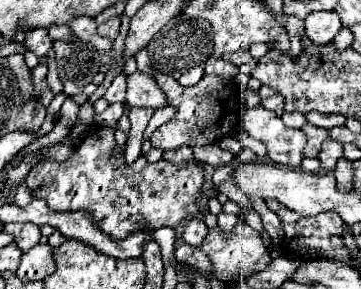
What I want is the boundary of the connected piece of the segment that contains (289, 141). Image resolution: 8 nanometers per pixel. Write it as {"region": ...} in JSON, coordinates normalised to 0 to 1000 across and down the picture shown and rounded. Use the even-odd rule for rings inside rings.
{"region":[[[731,367],[687,374],[670,429],[698,478],[737,498],[742,547],[759,567],[831,581],[831,561],[842,547],[837,519],[848,505],[848,471],[837,464],[837,450],[792,436],[781,408],[770,408]]]}

